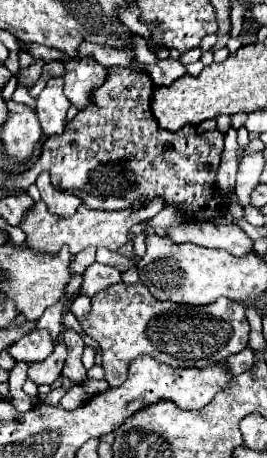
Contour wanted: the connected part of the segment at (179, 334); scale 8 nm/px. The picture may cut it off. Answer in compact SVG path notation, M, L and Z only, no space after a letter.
M118 282L94 294L90 314L82 320L82 328L90 338L94 338L102 346L102 366L106 372L104 380L110 386L120 386L126 380L128 366L136 356L146 354L162 364L176 366L176 368L206 368L214 362L224 360L230 354L242 352L248 346L248 334L250 334L250 326L242 304L230 304L224 298L220 298L216 304L200 306L200 308L192 308L192 306L184 306L168 300L162 302L162 300L156 300L142 282L136 282L136 284Z

